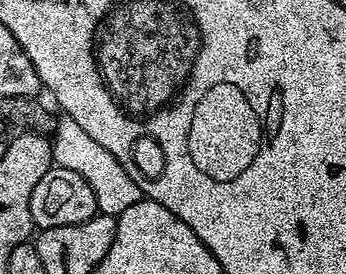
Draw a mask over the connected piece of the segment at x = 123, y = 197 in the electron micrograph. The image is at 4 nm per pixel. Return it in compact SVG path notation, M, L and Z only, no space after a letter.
M61 116L57 118L57 129L51 135L53 144L53 165L59 168L68 168L70 172L76 172L91 184L91 192L95 192L95 204L102 214L114 216L127 212L131 204L142 201L143 195L139 184L127 176L123 164L103 148L103 144L95 144L92 136L87 136L84 128L79 128L75 120Z

